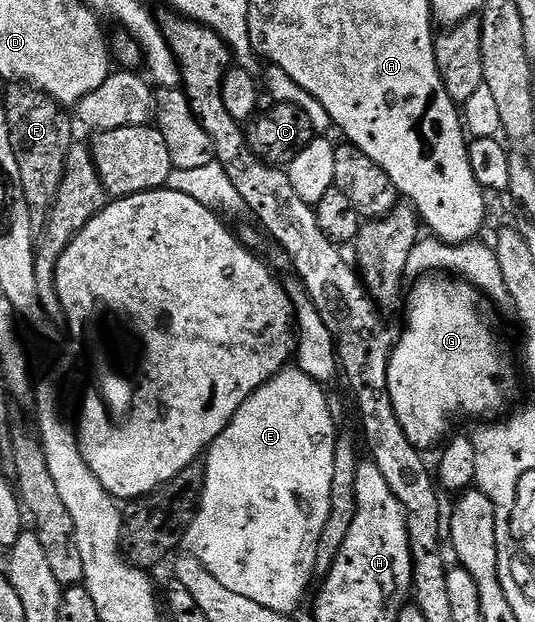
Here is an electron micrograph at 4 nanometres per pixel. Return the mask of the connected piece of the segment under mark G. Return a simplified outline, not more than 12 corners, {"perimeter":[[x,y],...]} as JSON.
{"perimeter":[[470,281],[410,290],[387,390],[427,451],[519,395]]}

